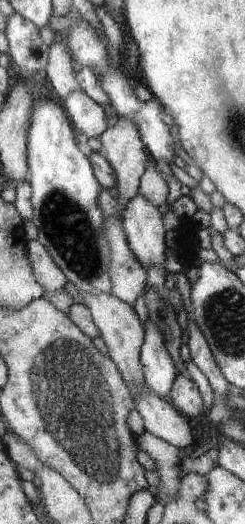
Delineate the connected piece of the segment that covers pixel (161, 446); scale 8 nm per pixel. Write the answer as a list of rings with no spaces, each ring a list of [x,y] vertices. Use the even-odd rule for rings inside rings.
[[[141,429],[137,432],[137,446],[156,463],[159,477],[158,496],[160,501],[168,503],[177,494],[182,478],[179,467],[182,458],[178,448]]]

